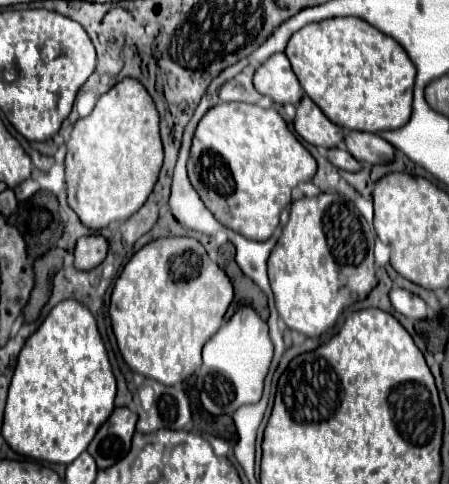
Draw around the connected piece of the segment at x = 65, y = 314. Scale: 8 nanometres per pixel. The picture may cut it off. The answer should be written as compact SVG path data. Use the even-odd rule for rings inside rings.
M77 300L59 302L25 342L9 386L1 434L21 456L71 464L113 412L117 386L89 308Z

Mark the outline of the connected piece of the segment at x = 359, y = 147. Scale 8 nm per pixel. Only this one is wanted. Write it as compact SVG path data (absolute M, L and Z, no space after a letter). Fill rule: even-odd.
M349 132L345 136L345 146L351 152L351 156L359 162L367 164L379 164L393 160L395 148L387 144L379 134L365 134L365 132Z

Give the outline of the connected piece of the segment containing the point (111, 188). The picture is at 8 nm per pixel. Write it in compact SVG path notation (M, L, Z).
M123 80L105 92L93 112L79 118L71 130L65 156L65 184L69 208L79 216L81 224L91 230L107 228L111 222L123 222L135 214L147 200L157 182L163 162L163 146L159 138L159 114L151 96L137 80Z

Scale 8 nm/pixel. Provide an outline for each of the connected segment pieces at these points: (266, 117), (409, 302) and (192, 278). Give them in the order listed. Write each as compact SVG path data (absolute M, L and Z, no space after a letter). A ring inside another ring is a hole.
M221 98L219 104L209 108L199 120L187 160L189 182L197 190L209 212L223 226L253 240L267 240L273 234L273 230L279 226L281 210L291 204L291 190L299 182L309 182L315 170L317 162L287 128L285 120L277 114L277 110L245 102L223 102Z
M391 288L389 300L397 312L401 312L403 316L407 316L411 320L421 320L427 316L427 304L409 290Z
M159 238L131 256L111 294L111 326L129 368L161 384L189 378L201 366L201 348L217 332L233 300L227 274L193 238Z

